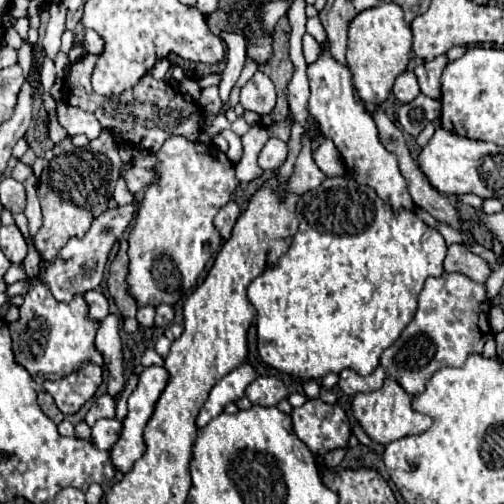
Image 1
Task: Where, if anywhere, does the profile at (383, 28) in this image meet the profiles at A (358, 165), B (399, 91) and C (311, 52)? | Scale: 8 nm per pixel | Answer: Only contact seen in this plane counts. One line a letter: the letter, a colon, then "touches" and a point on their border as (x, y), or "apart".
A: touches (352, 80)
B: touches (395, 81)
C: apart

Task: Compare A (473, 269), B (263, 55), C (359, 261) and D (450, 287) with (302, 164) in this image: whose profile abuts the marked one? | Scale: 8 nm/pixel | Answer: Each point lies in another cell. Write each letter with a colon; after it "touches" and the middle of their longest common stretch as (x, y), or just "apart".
A: apart
B: apart
C: touches (314, 188)
D: apart

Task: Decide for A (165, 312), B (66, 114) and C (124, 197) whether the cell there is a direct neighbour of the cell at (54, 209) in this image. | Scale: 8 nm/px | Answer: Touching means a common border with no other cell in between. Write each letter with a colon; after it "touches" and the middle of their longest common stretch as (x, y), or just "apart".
A: apart
B: touches (98, 135)
C: touches (114, 187)

